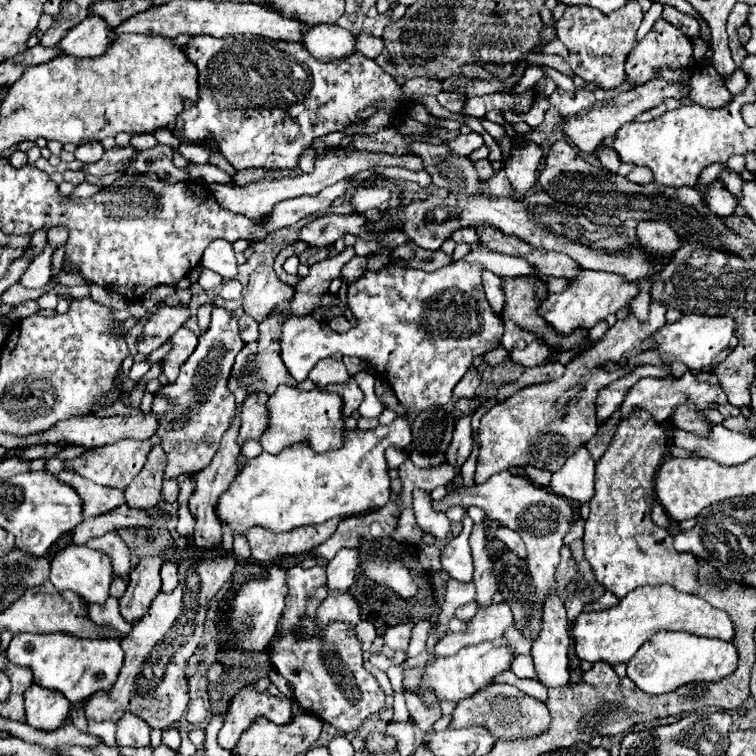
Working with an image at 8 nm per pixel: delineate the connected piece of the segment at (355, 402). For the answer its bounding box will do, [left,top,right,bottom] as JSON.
[324,376,364,416]

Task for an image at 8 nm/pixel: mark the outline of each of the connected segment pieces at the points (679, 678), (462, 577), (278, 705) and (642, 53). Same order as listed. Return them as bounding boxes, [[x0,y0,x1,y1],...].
[[628,632,738,696],[442,512,474,582],[218,682,292,750],[626,18,696,86]]

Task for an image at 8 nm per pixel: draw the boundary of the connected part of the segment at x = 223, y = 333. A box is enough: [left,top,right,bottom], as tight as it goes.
[152,306,244,478]

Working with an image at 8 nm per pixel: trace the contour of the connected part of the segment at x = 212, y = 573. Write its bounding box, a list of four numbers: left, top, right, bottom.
[84,552,236,746]

